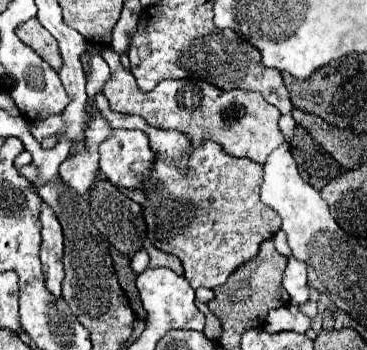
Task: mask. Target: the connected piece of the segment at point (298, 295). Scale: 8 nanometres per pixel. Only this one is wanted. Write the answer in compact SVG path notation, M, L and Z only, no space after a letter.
M294 255L288 259L288 265L284 269L282 287L288 291L288 295L290 295L294 305L302 305L310 297L308 277L306 277L306 265L302 265L302 261L298 261Z

